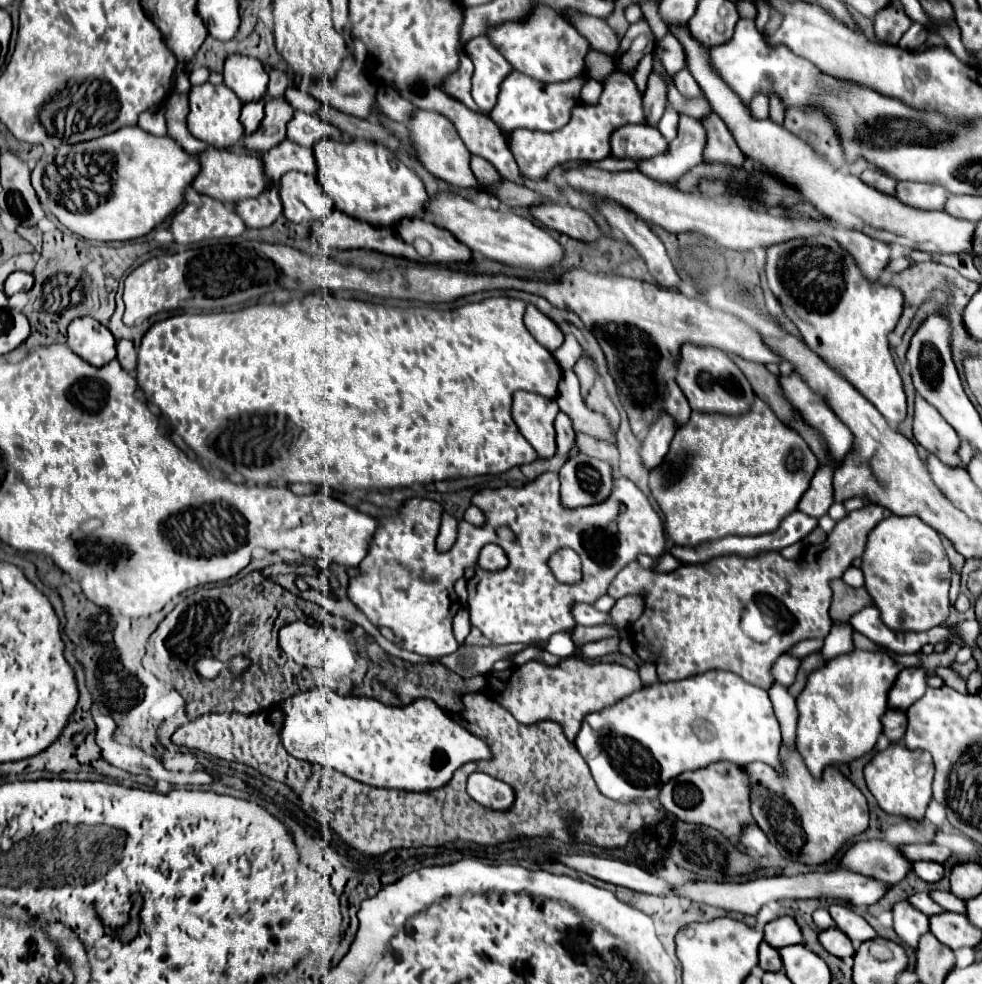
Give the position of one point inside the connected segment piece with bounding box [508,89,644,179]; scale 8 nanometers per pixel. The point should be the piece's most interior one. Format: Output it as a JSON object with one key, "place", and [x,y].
{"place":[585,136]}

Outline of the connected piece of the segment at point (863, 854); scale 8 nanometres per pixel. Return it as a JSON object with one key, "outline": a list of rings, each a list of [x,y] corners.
{"outline":[[[858,841],[842,855],[838,867],[890,885],[898,883],[910,871],[910,863],[898,853],[898,847],[886,841]]]}

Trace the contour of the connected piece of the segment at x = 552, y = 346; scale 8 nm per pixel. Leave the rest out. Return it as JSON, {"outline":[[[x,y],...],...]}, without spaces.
{"outline":[[[528,305],[524,313],[524,325],[530,331],[530,335],[548,351],[556,351],[564,343],[562,331],[556,327],[552,319],[548,319],[544,313],[540,313],[536,307]]]}

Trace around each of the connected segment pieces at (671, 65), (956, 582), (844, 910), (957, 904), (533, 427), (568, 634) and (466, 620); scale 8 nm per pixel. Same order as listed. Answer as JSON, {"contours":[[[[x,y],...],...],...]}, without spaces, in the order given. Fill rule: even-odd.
{"contours":[[[[670,35],[670,39],[660,41],[658,53],[660,53],[660,59],[662,59],[664,69],[666,69],[670,75],[676,75],[680,69],[686,67],[684,47],[680,47],[680,41],[678,41],[674,35]],[[662,47],[664,47],[664,51],[662,51]]],[[[951,568],[951,585],[949,590],[950,604],[953,606],[960,593],[960,573]]],[[[832,905],[828,911],[830,911],[836,927],[838,927],[842,933],[846,933],[846,935],[852,939],[854,945],[860,945],[860,943],[876,937],[876,931],[874,931],[860,915],[856,915],[856,913],[850,911],[848,907]]],[[[932,889],[930,897],[946,911],[954,911],[954,913],[966,913],[964,901],[956,899],[956,895],[952,895],[950,891],[940,891],[940,889]]],[[[528,391],[514,393],[512,415],[526,437],[526,441],[536,449],[540,459],[550,459],[556,453],[554,441],[554,417],[558,413],[558,405],[554,399],[546,399]]],[[[560,631],[556,635],[552,635],[552,639],[548,639],[548,643],[544,645],[544,649],[552,655],[558,657],[568,657],[574,653],[574,641],[572,641],[572,631]]],[[[460,609],[454,617],[454,637],[458,643],[464,643],[464,639],[468,637],[470,633],[470,615],[468,615],[468,609]]]]}

